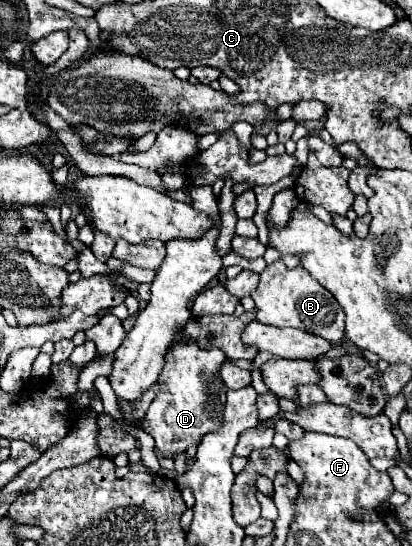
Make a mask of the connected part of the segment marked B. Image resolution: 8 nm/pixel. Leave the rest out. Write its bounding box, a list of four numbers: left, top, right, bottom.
[251,259,345,343]

